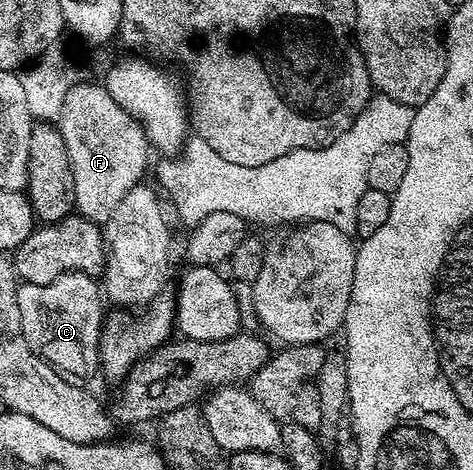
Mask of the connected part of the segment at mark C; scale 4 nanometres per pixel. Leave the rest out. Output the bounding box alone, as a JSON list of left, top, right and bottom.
[16,272,106,382]

